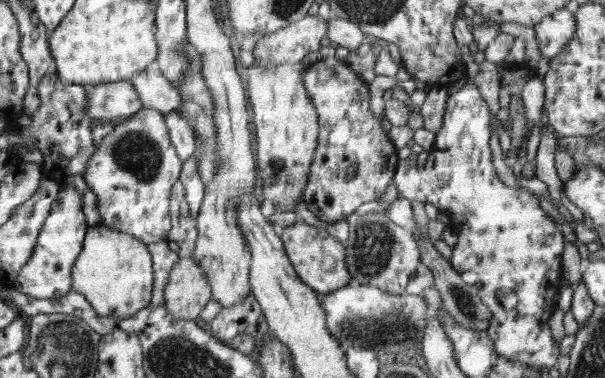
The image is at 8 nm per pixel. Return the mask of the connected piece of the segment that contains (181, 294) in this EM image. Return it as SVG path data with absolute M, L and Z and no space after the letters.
M179 257L164 288L164 306L175 318L193 321L212 299L212 286L200 263Z

